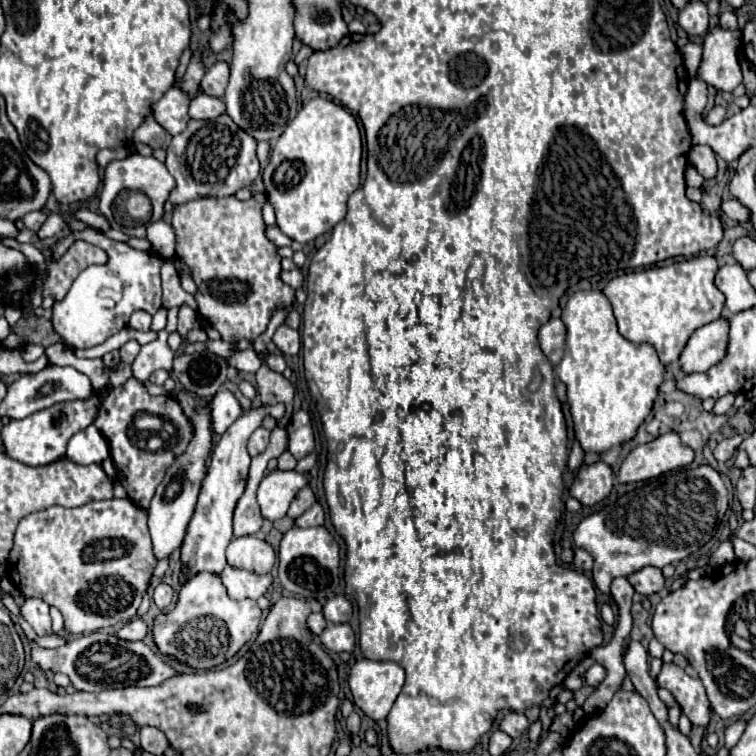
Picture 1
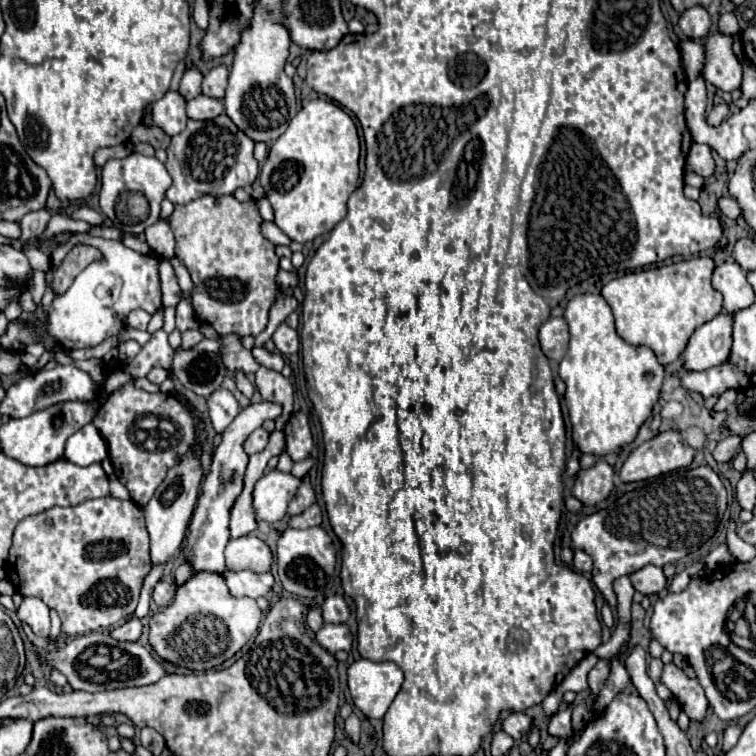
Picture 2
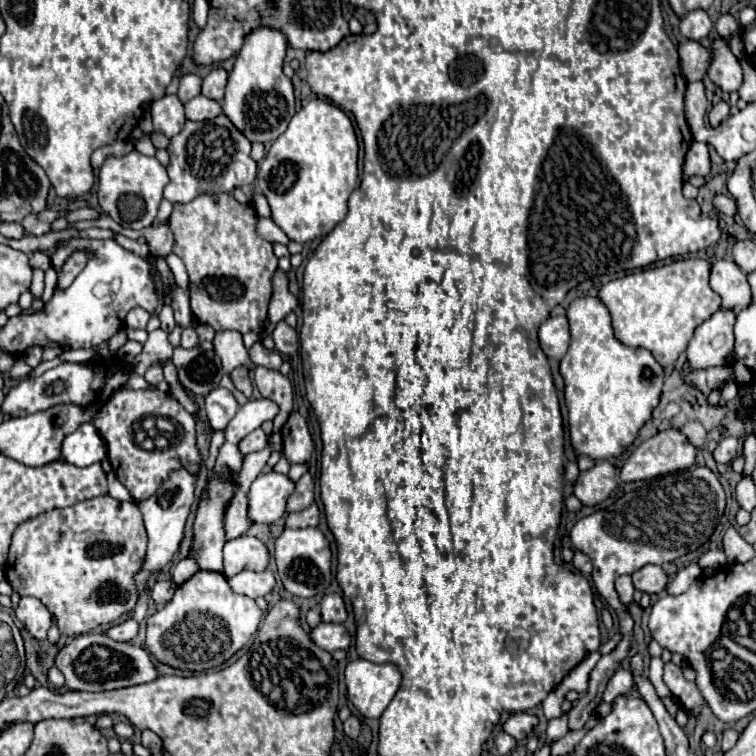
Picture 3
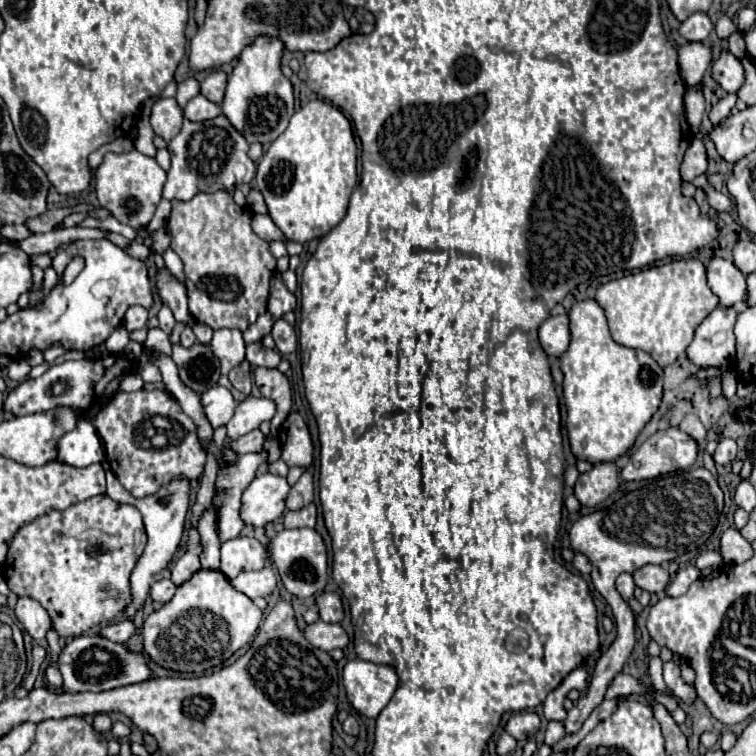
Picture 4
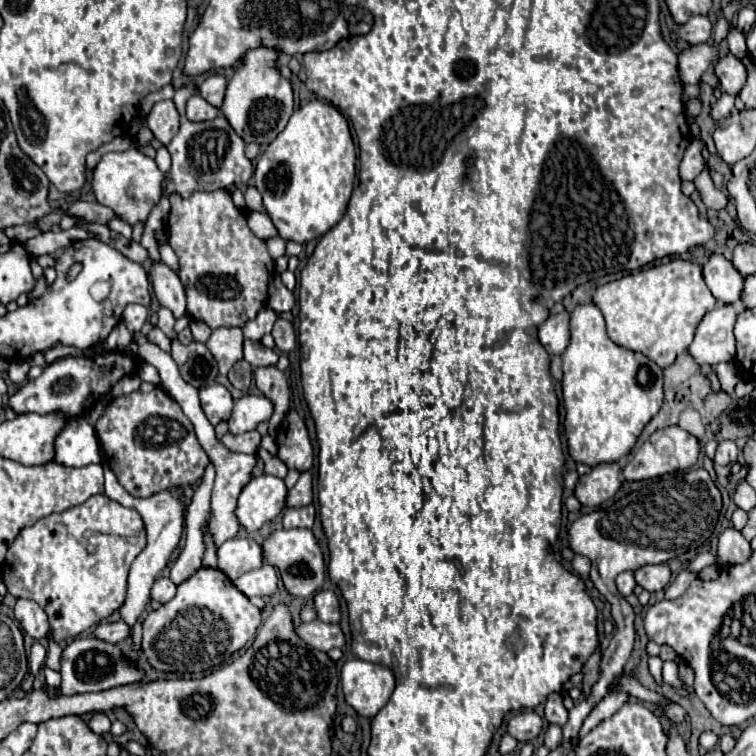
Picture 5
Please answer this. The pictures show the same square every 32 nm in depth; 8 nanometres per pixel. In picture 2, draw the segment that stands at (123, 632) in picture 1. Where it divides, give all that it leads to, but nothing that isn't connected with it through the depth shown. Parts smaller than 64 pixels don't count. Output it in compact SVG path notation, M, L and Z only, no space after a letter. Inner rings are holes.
M130 618L122 626L110 630L110 636L116 640L122 640L122 642L134 642L140 638L140 634L142 634L142 622L138 618Z

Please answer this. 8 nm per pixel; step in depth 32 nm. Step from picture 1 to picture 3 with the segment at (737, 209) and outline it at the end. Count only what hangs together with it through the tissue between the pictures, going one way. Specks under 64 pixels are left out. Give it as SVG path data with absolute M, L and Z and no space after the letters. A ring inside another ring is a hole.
M714 194L714 200L712 200L714 208L722 214L728 214L728 216L734 216L736 214L736 202L730 198L730 196L724 196L724 194Z

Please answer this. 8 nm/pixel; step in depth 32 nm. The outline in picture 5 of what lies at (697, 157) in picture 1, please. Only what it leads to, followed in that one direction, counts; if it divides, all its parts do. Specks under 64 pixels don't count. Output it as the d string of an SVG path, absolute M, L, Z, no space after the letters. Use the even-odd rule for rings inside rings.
M692 140L680 162L680 178L694 180L702 172L702 168L704 168L704 160L700 154L700 144L696 144L696 140Z

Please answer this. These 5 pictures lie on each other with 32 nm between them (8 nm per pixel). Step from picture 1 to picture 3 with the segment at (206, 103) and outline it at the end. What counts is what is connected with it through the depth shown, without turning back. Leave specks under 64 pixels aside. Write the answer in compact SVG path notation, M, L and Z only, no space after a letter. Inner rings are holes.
M196 96L190 102L186 102L186 118L188 120L212 120L222 114L222 106L214 100L208 100L206 96Z

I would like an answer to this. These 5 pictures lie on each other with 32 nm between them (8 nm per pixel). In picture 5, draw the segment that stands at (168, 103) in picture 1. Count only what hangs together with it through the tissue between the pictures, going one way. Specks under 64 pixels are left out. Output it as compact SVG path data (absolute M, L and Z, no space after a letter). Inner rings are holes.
M172 100L156 102L150 110L150 114L146 116L146 124L152 130L156 140L160 140L162 144L170 144L172 136L176 136L176 132L180 128L180 118L174 108L174 102Z

